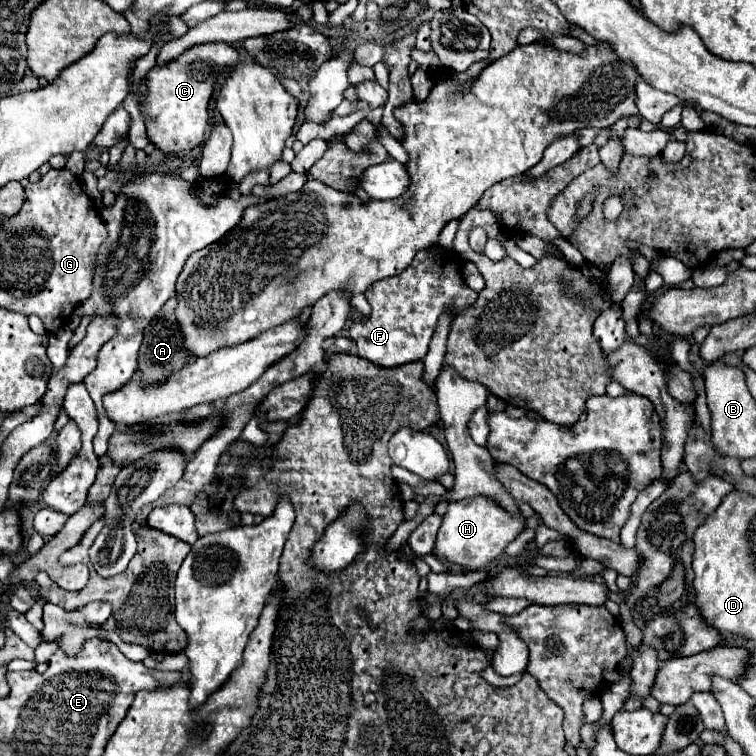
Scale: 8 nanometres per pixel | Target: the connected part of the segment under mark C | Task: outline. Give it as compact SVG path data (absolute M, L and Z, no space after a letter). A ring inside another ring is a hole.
M206 42L192 46L182 52L174 62L154 66L146 74L146 100L142 106L142 114L146 118L146 134L148 142L152 142L164 154L172 152L190 152L200 146L208 116L208 102L214 90L216 74L220 68L230 68L240 58L238 50L224 42Z

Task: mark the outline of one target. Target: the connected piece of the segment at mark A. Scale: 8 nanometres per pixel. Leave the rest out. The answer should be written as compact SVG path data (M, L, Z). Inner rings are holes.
M170 298L162 306L162 310L144 328L144 340L142 340L142 346L140 346L140 352L138 352L138 372L140 372L140 382L144 386L166 382L166 378L170 374L182 370L192 360L190 358L190 352L184 348L182 330L178 326L178 320L176 320L174 310L176 310L176 298Z

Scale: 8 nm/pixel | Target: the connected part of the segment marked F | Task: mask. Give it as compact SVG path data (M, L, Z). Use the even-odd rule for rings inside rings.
M430 246L418 252L412 264L402 270L396 278L386 278L374 282L366 292L366 300L372 306L372 312L366 320L358 320L350 328L350 340L356 346L360 358L370 360L380 368L396 368L408 362L418 362L426 356L434 326L454 302L454 314L464 310L478 296L470 290L460 272L460 256L452 250L442 250Z

